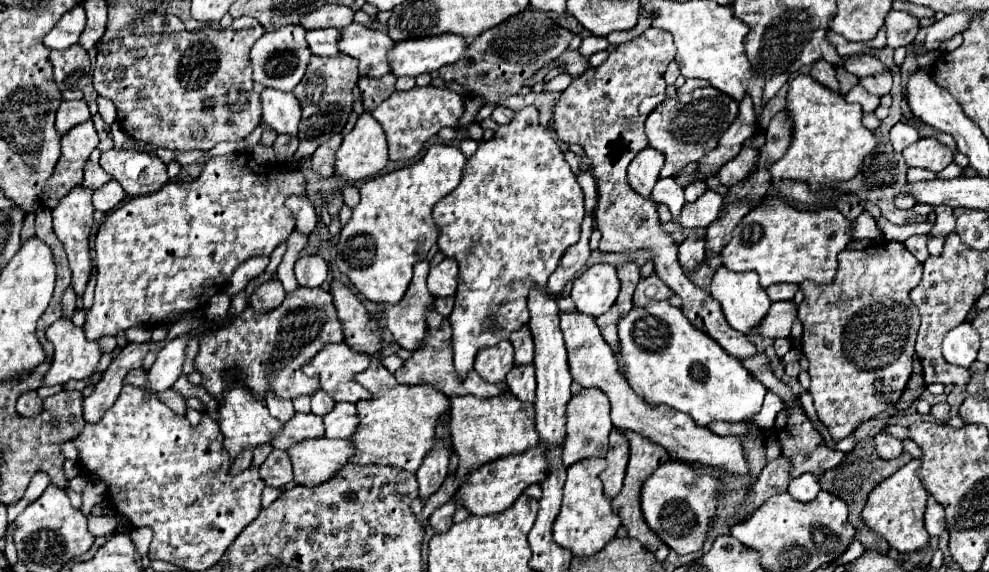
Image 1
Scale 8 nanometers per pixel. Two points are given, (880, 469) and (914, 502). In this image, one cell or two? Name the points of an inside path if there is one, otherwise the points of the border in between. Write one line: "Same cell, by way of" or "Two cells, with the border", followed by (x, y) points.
Two cells, with the border (868, 500), (870, 492), (875, 490), (880, 482), (895, 474), (902, 466), (905, 466), (913, 459)

